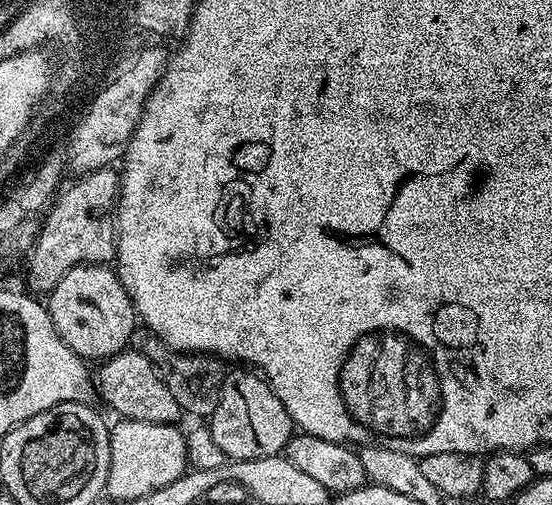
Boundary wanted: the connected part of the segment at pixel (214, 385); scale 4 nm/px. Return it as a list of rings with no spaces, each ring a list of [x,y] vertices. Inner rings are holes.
[[[137,326],[130,341],[133,352],[141,352],[147,360],[151,360],[156,367],[156,373],[166,382],[166,390],[174,394],[181,413],[192,416],[204,416],[210,418],[218,406],[218,398],[222,394],[222,382],[226,375],[225,361],[209,356],[202,352],[177,352],[169,348],[162,338],[158,338],[153,332],[143,326]]]

